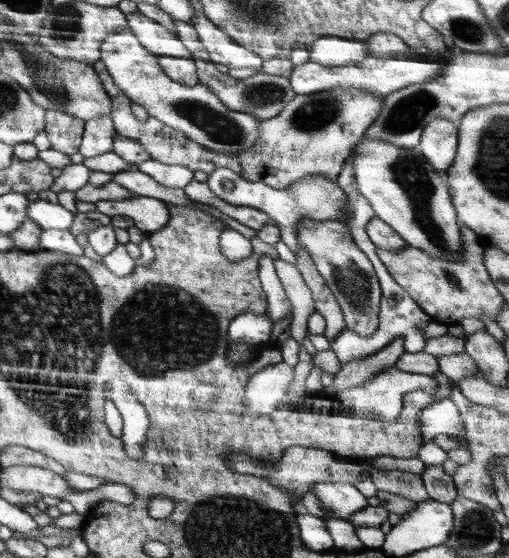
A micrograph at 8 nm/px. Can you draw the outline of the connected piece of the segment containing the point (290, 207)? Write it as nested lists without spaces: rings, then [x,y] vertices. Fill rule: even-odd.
[[[220,168],[210,173],[206,184],[210,190],[216,194],[216,197],[228,205],[246,206],[264,212],[268,218],[274,219],[281,232],[281,239],[288,246],[290,251],[298,253],[298,224],[302,219],[314,220],[340,220],[346,219],[346,195],[344,190],[339,187],[337,181],[330,181],[314,175],[300,179],[298,183],[289,186],[286,190],[272,188],[260,182],[251,182],[234,173],[231,169]]]

